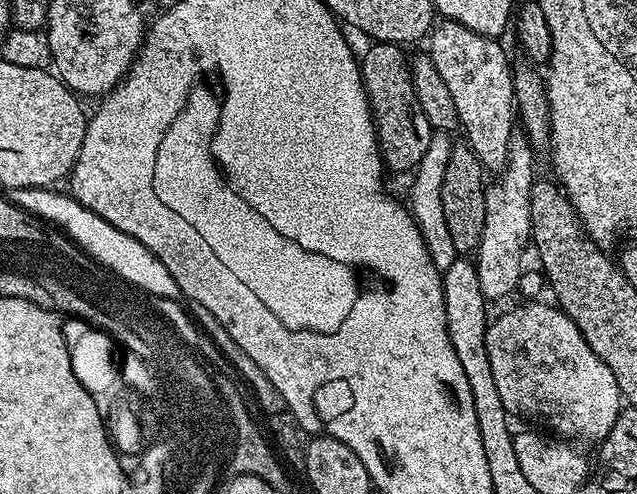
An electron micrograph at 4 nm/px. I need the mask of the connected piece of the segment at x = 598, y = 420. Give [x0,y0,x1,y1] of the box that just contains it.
[487,301,621,444]

